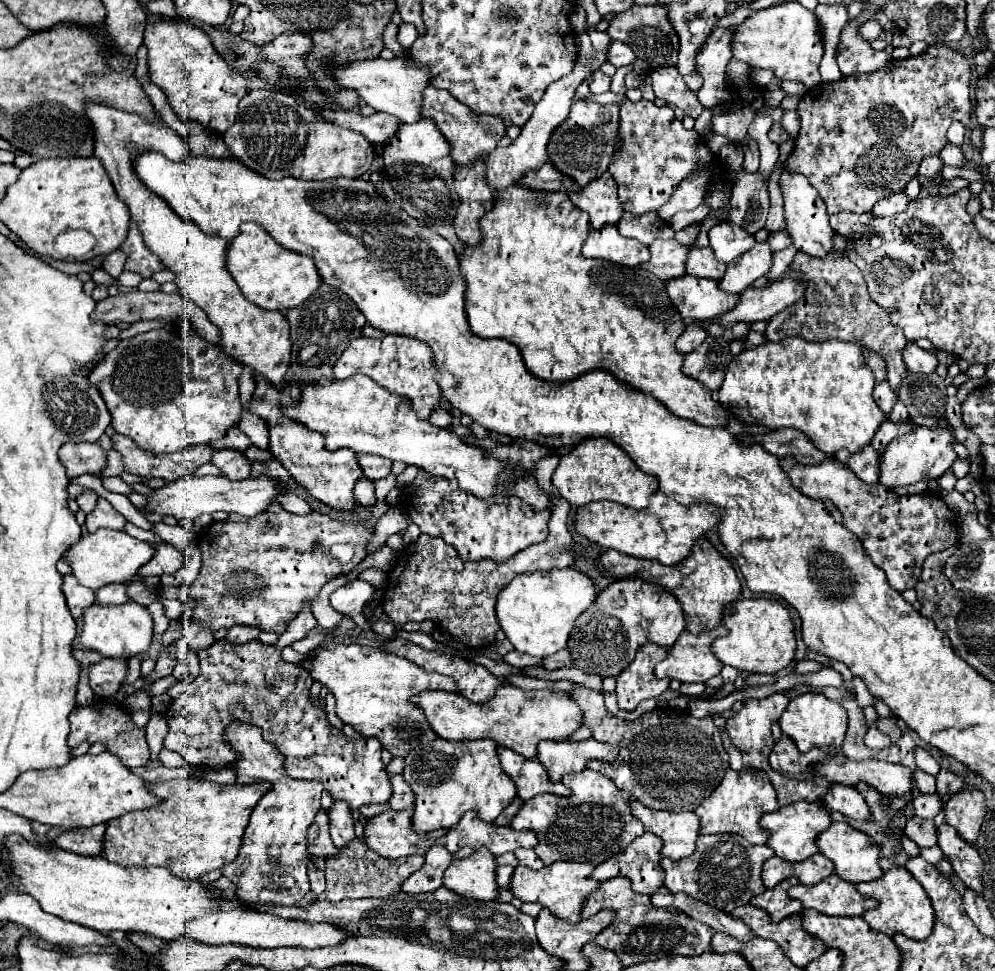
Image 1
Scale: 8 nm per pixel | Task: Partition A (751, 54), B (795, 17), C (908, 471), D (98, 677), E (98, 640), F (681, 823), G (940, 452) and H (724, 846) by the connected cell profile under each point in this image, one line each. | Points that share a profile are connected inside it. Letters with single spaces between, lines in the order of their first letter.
A B
C G
D
E
F
H

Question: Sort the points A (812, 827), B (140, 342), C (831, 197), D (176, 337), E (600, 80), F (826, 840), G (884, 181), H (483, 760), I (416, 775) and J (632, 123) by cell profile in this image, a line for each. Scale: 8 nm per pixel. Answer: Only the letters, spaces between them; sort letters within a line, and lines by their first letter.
A
B D
C G
E
F
H I
J

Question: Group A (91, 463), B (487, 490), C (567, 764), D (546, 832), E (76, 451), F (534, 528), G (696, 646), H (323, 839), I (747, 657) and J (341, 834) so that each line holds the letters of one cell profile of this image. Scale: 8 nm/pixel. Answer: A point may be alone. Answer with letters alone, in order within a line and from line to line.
A E
B
C
D
F
G
H
I
J

